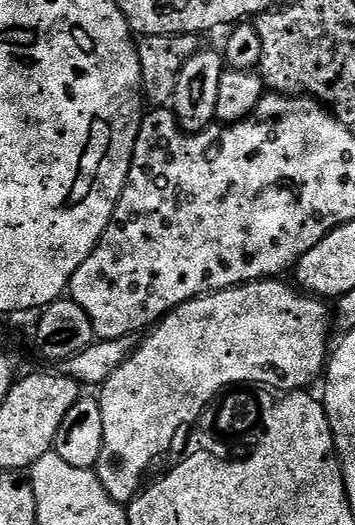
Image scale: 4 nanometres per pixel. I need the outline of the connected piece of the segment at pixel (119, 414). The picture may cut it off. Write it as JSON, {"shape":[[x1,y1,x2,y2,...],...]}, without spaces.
{"shape":[[284,279,251,281,235,289,205,293,178,306,156,322,147,334,149,337,141,340,122,367,118,367,118,371,114,371,114,375,99,386,102,451,94,472,113,500,130,503,141,492,145,484,144,476,172,448,175,450,181,444,180,436,199,422,206,403,210,403,218,391,229,389,232,385,269,385,272,389,280,389,276,391,304,391,316,376,317,380,325,372,330,356,329,306,327,309,321,298,289,285]]}

